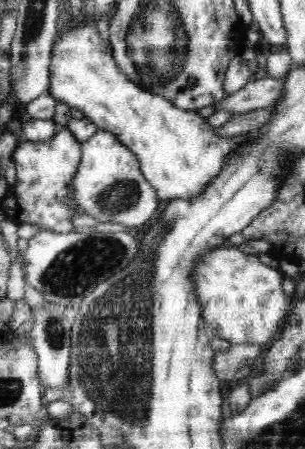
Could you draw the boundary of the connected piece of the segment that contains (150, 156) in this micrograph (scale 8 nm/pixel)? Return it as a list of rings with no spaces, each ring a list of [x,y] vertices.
[[[82,19],[68,23],[68,28],[60,31],[60,39],[52,45],[50,72],[47,93],[69,108],[79,109],[84,117],[96,123],[98,129],[112,132],[136,154],[144,177],[152,184],[161,201],[161,209],[174,199],[192,201],[204,193],[208,183],[222,171],[226,159],[252,137],[252,132],[238,134],[234,138],[220,136],[216,134],[216,128],[208,124],[208,120],[197,111],[178,108],[174,102],[165,99],[164,95],[138,87],[119,70],[109,46],[109,38],[102,39],[96,26],[87,25]]]

